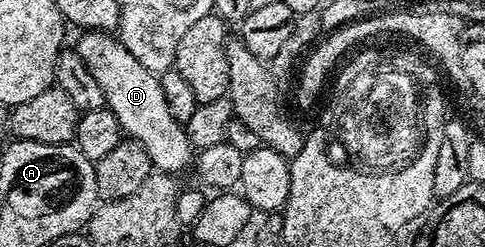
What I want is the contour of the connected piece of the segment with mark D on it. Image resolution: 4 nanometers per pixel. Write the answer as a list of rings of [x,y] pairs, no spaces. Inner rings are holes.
[[[85,31],[75,42],[79,59],[91,71],[95,83],[105,96],[105,103],[109,110],[119,119],[121,132],[126,138],[138,141],[147,151],[153,161],[154,170],[162,173],[180,174],[180,169],[190,168],[195,157],[195,150],[189,144],[189,137],[185,134],[182,122],[167,111],[167,99],[163,99],[163,87],[158,74],[147,71],[135,55],[121,45],[116,36],[105,31]]]

